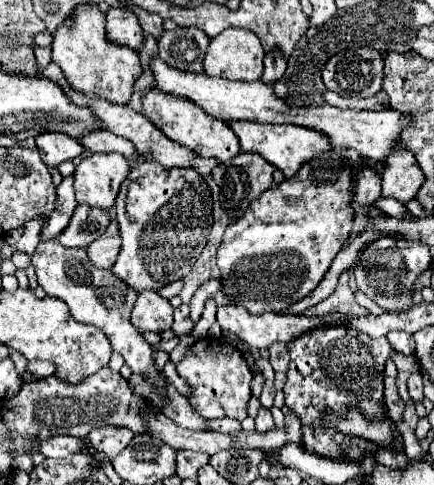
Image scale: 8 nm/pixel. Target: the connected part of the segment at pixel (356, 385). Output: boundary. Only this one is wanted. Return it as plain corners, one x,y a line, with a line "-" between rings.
347,326
317,328
299,336
299,340
295,340
295,344
289,346
289,354
291,362
287,370
287,384
283,388
285,406
295,416
299,416
303,424
303,446
309,452
319,452
321,456
331,458
345,458
345,448
353,446
361,448
365,458
375,456
375,452
383,446
323,426
323,410
329,408
335,414
345,416
353,408
357,408
367,420
387,418
387,406
383,400
383,372
385,362
391,356
391,346
387,338
371,340
369,336
363,336
363,332
355,332

